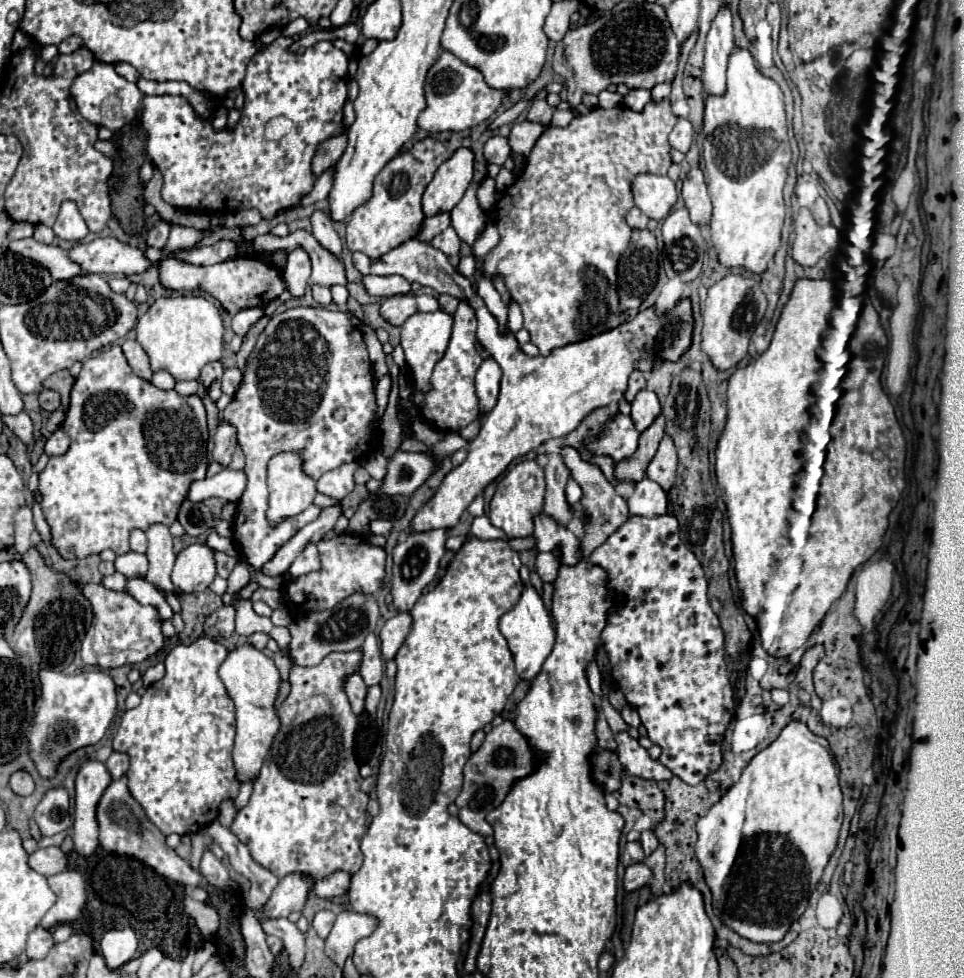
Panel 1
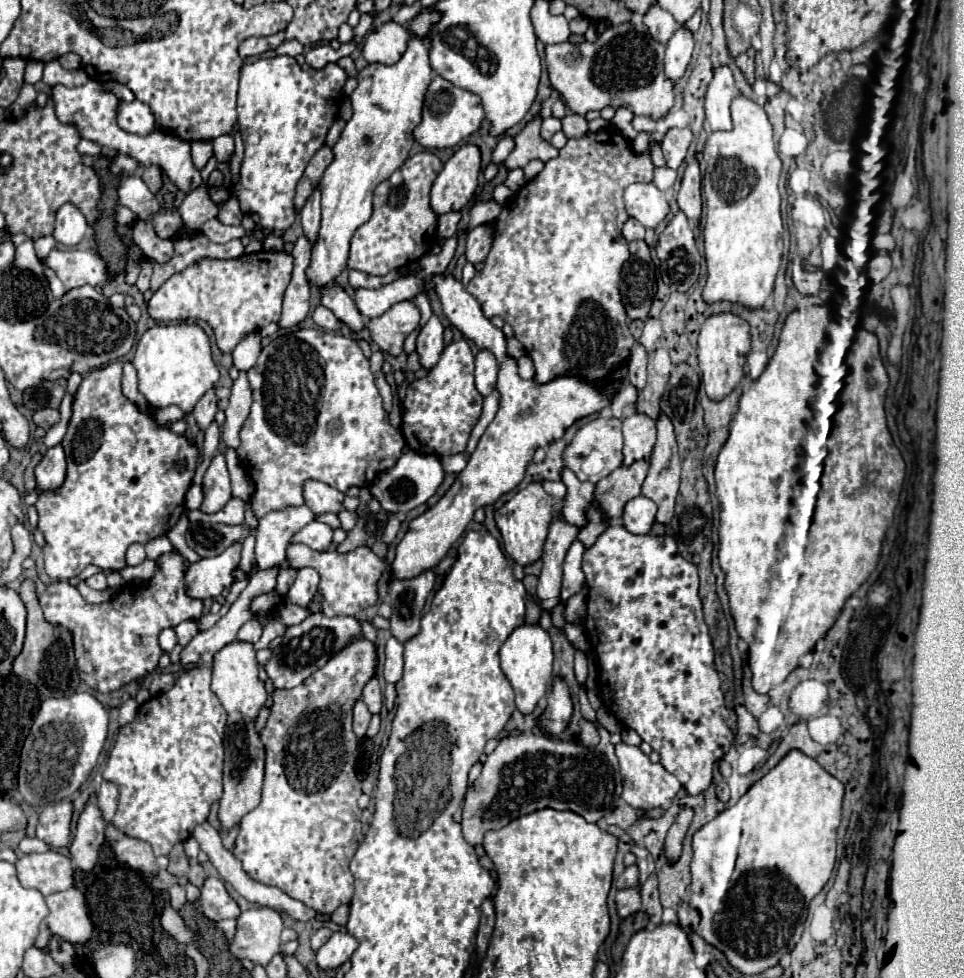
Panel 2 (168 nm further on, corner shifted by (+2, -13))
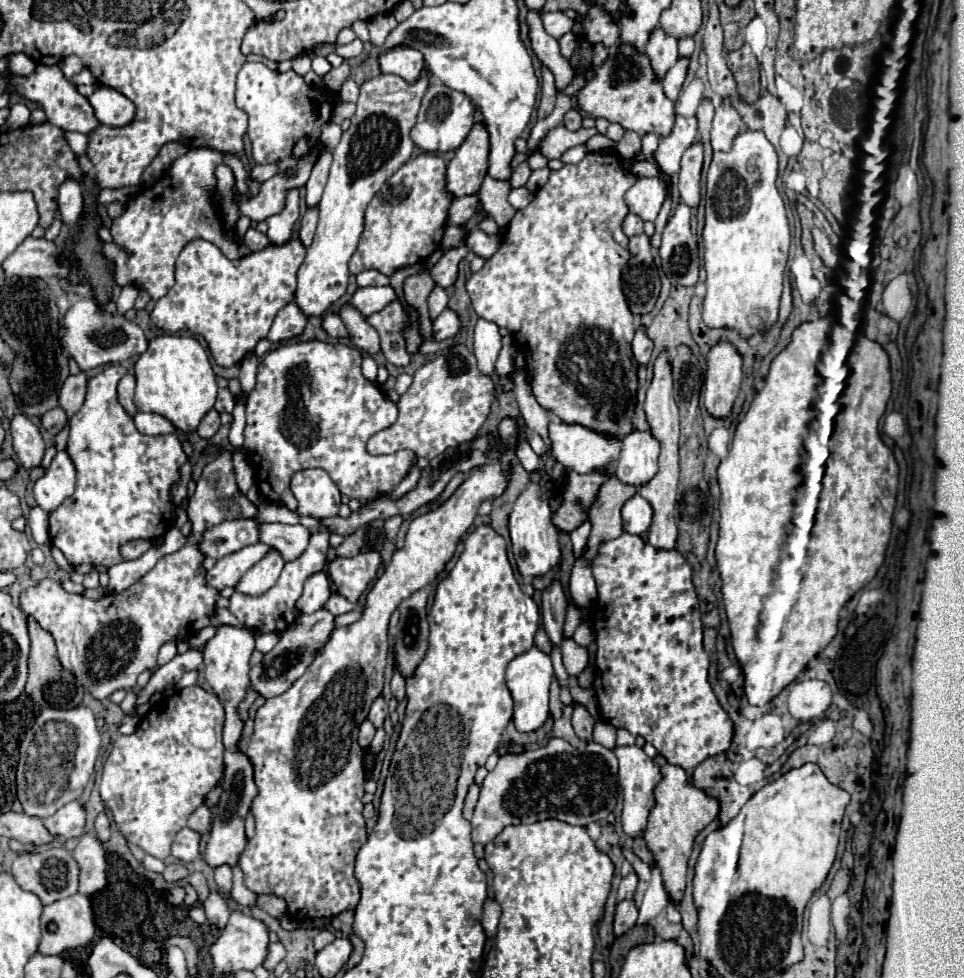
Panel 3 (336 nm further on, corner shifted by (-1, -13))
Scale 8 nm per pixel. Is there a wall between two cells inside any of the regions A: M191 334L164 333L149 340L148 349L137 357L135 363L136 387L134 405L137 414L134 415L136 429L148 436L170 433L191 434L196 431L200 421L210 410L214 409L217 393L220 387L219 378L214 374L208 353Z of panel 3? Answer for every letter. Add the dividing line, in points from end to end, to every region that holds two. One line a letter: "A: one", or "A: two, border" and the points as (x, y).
A: two, border (137, 412), (158, 413), (165, 417), (177, 432)

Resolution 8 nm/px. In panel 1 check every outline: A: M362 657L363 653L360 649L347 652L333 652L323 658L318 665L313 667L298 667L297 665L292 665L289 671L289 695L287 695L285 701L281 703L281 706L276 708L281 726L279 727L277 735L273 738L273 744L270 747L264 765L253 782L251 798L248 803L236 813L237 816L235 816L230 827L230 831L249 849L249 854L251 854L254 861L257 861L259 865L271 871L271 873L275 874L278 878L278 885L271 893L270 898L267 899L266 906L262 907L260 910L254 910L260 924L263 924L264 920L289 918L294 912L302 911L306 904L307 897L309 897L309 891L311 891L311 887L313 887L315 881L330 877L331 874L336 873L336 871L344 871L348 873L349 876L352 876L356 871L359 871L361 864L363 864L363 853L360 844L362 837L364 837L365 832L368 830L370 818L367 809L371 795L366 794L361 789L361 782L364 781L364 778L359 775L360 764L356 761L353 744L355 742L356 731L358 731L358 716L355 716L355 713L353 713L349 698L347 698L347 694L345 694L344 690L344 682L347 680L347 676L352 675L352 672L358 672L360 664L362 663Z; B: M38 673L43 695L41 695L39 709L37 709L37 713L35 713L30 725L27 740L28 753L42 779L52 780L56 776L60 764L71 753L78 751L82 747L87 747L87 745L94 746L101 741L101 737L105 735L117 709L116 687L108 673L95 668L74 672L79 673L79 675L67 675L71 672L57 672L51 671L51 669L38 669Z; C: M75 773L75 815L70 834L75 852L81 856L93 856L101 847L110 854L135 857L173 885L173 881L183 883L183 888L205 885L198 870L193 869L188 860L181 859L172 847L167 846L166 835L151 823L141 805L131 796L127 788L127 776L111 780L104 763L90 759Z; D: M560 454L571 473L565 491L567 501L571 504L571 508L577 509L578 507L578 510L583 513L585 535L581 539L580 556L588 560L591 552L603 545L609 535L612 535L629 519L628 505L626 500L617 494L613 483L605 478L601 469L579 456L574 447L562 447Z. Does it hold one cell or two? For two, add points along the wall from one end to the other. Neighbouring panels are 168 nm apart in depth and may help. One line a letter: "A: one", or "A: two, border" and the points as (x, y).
A: two, border (278, 880), (287, 874), (297, 873), (313, 882)
B: one
C: two, border (112, 780), (102, 792), (96, 805), (97, 840), (99, 846)
D: two, border (570, 478), (578, 484), (582, 492), (577, 502), (578, 506)

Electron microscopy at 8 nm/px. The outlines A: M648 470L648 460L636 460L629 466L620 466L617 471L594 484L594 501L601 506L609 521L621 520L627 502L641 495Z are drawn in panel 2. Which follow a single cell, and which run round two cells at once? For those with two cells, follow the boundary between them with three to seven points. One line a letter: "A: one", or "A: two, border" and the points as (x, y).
A: one

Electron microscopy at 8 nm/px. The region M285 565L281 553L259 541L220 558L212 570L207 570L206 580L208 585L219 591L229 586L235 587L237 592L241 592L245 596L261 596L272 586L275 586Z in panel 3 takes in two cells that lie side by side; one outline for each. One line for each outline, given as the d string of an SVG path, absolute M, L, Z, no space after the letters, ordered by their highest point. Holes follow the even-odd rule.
M259 541L256 544L245 546L238 552L223 556L217 561L212 570L207 570L207 584L219 591L226 588L226 586L236 587L244 574L259 563L260 560L263 560L264 556L268 555L270 551L271 546Z
M271 549L263 560L260 560L244 574L235 590L245 594L245 596L261 596L272 586L275 586L285 565L281 553L276 549Z

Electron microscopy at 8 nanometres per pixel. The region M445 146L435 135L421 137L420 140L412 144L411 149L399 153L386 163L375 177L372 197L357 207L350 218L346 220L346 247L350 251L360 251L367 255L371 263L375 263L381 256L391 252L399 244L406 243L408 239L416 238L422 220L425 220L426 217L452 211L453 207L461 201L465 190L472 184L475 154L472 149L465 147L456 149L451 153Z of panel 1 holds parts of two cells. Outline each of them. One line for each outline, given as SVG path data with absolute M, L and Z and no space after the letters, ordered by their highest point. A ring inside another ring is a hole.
M435 135L421 137L412 144L411 149L399 153L386 163L375 177L372 197L357 207L346 220L346 247L350 251L360 251L367 255L371 263L375 263L399 244L416 238L422 220L426 219L422 209L423 193L437 168L452 155L445 146Z
M470 148L456 149L441 163L422 196L422 209L426 217L451 212L461 201L474 177L475 154Z

